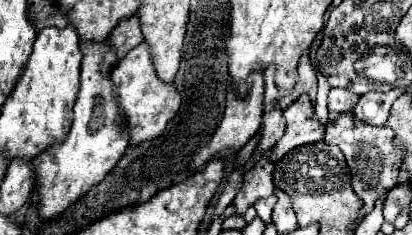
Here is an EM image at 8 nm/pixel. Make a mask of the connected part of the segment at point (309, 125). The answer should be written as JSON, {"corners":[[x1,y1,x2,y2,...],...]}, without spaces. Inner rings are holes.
{"corners":[[302,96,292,106,288,106,284,110,284,118,286,118,286,132,278,140,278,144,270,148,268,152,270,162,278,162,286,152,290,152,296,146,324,140,324,130,316,120,316,114,308,96]]}

